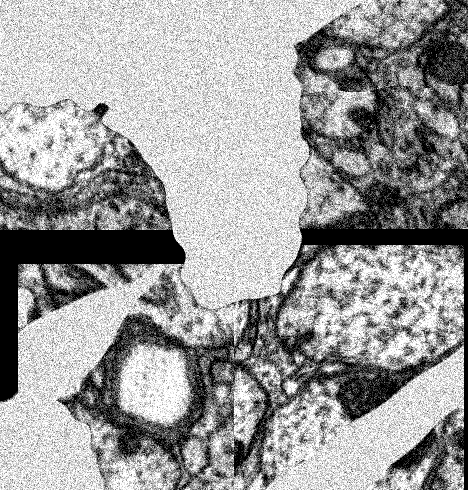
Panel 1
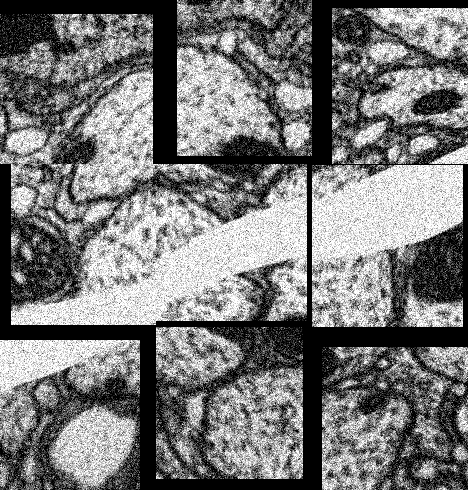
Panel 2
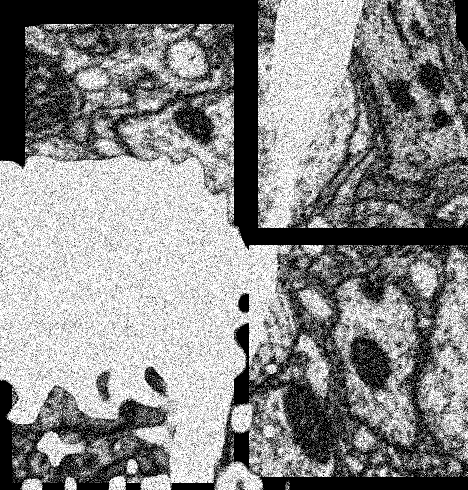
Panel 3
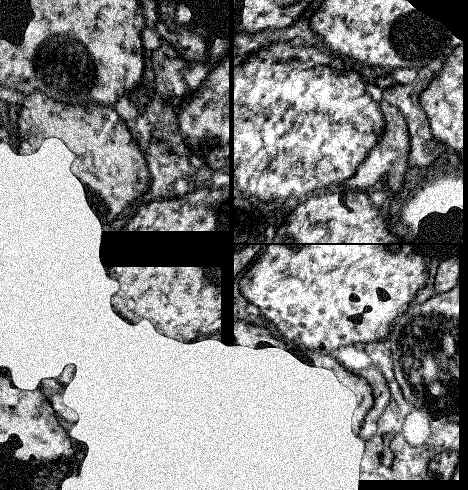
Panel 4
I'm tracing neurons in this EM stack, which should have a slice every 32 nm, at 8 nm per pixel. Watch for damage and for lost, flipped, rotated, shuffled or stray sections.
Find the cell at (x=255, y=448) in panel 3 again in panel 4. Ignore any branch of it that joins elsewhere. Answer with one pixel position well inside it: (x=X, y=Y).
(x=81, y=167)

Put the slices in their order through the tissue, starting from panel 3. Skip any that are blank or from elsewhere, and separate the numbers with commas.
3, 1, 4, 2

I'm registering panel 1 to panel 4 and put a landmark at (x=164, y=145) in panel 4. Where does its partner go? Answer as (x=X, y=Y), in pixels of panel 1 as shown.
(x=269, y=358)

